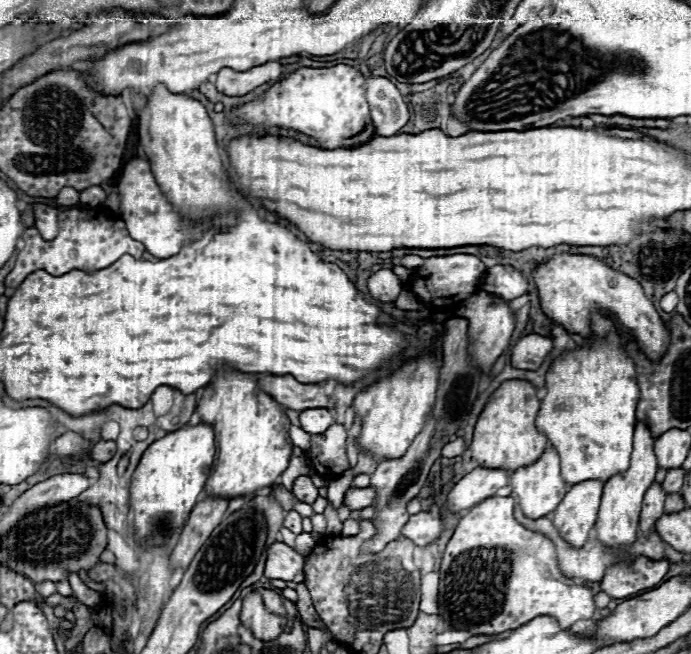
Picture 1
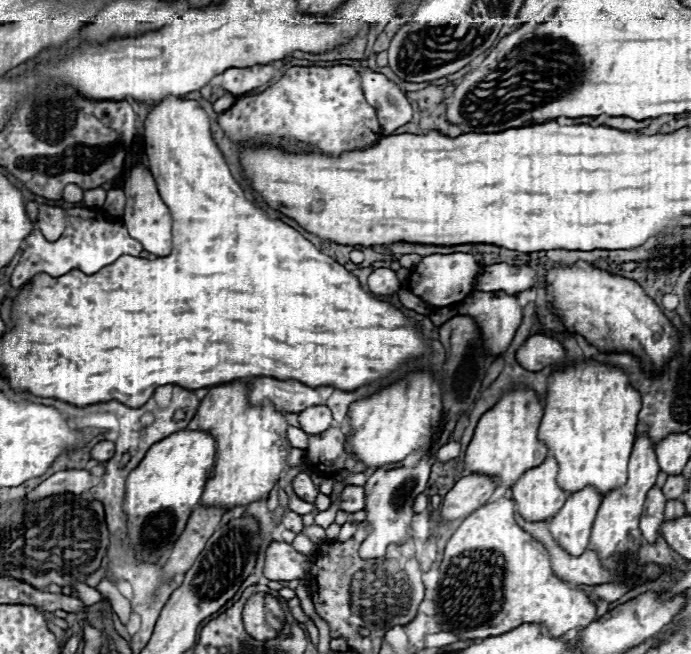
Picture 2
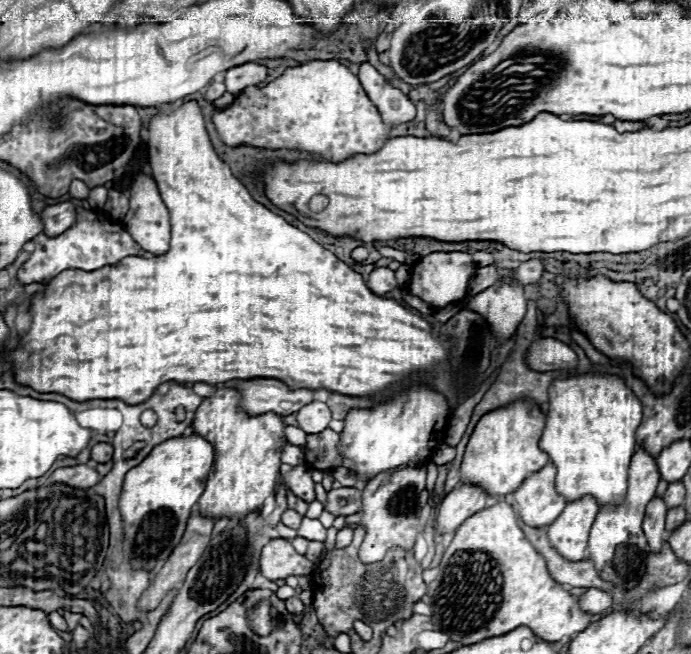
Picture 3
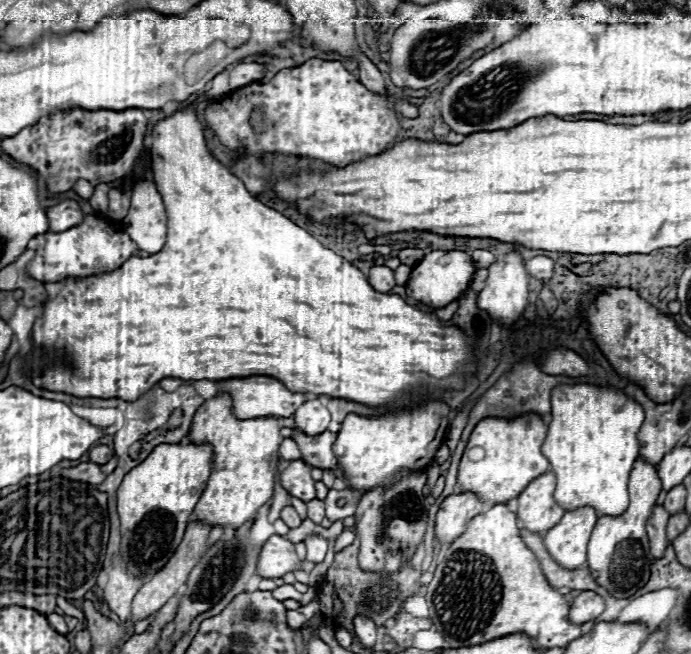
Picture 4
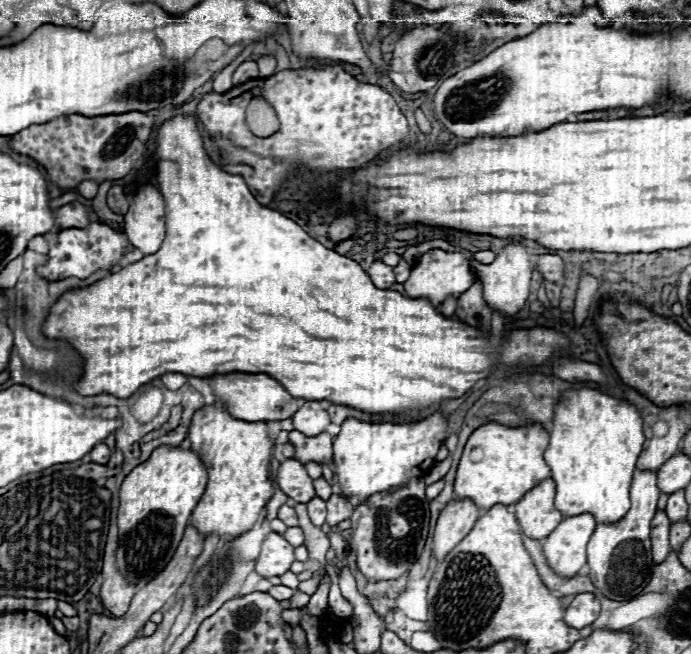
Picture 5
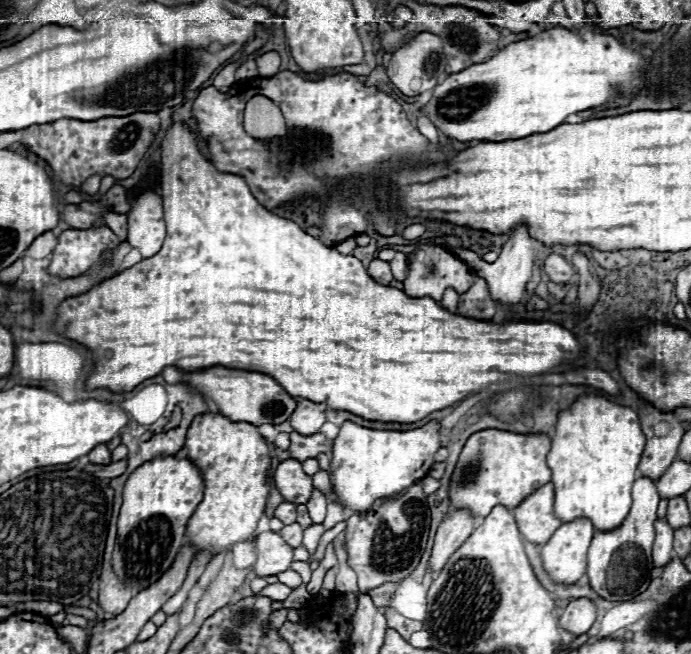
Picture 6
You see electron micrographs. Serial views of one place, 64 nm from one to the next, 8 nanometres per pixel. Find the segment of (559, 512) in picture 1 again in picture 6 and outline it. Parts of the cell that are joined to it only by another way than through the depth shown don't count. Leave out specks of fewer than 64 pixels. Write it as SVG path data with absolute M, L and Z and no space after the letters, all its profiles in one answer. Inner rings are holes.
M574 520L562 524L548 544L542 546L542 566L554 584L576 584L586 572L586 552L594 528L590 520Z

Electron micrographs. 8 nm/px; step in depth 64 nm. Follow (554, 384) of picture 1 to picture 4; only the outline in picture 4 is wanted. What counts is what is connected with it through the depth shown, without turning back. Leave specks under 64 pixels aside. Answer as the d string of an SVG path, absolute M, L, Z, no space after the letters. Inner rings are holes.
M578 384L578 386L556 386L552 390L552 422L548 426L548 436L544 440L544 446L542 446L542 454L548 458L550 462L550 468L552 472L556 474L556 492L554 492L554 498L556 502L564 508L564 510L578 510L578 508L584 508L584 506L590 506L596 510L598 518L602 516L620 516L626 508L628 508L628 476L630 476L630 470L632 470L632 464L636 462L638 458L638 450L640 450L640 440L638 440L638 430L644 422L644 410L640 408L640 404L636 404L634 400L630 400L624 392L618 392L616 388L598 388L598 386L590 386L590 384Z

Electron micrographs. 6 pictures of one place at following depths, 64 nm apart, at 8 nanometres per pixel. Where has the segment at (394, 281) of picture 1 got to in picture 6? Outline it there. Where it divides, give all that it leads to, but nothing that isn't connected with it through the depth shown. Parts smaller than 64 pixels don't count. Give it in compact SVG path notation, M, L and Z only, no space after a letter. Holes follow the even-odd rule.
M372 260L368 266L368 274L378 282L378 284L390 284L392 282L392 272L390 272L390 264L384 260Z

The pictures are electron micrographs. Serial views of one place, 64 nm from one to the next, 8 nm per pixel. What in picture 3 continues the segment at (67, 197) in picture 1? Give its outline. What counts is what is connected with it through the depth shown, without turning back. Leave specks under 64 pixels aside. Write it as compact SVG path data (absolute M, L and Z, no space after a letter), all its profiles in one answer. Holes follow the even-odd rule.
M74 180L74 182L70 184L70 196L72 196L72 198L84 200L84 198L88 198L88 192L90 192L90 188L88 188L82 180Z

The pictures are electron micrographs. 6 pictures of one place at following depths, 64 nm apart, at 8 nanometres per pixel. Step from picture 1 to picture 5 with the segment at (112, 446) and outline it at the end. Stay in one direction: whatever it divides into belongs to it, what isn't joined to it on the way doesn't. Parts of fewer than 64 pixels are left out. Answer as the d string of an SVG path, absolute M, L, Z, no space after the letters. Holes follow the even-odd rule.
M98 444L90 452L90 460L96 464L108 464L108 458L110 458L110 448L106 444Z

